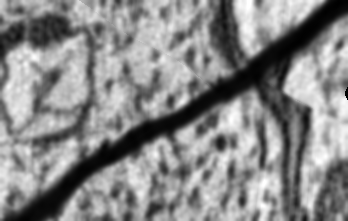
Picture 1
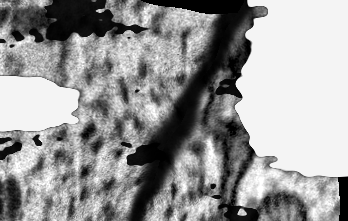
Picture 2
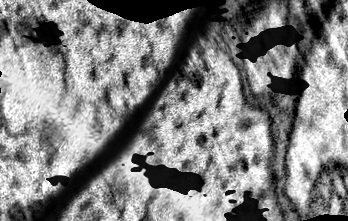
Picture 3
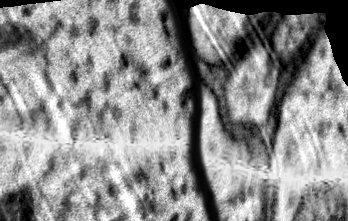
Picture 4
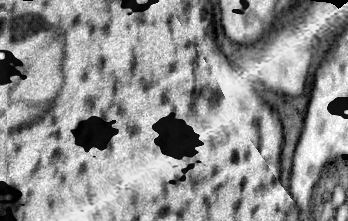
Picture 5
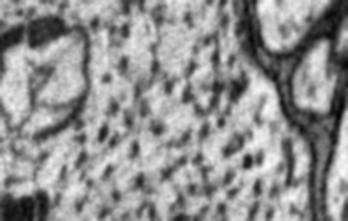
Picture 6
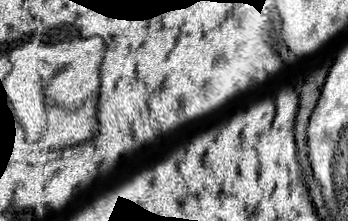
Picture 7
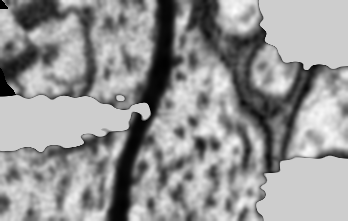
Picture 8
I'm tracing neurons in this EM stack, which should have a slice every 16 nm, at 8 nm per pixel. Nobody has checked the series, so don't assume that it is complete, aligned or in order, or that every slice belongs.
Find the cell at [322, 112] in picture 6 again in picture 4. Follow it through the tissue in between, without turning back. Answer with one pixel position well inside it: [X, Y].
[250, 92]

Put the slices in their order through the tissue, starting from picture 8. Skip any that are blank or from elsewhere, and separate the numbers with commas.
8, 7, 1, 6, 5, 2, 4, 3

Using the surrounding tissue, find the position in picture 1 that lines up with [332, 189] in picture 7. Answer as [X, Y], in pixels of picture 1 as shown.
[314, 217]

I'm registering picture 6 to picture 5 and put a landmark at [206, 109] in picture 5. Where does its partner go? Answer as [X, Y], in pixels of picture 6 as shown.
[227, 102]

